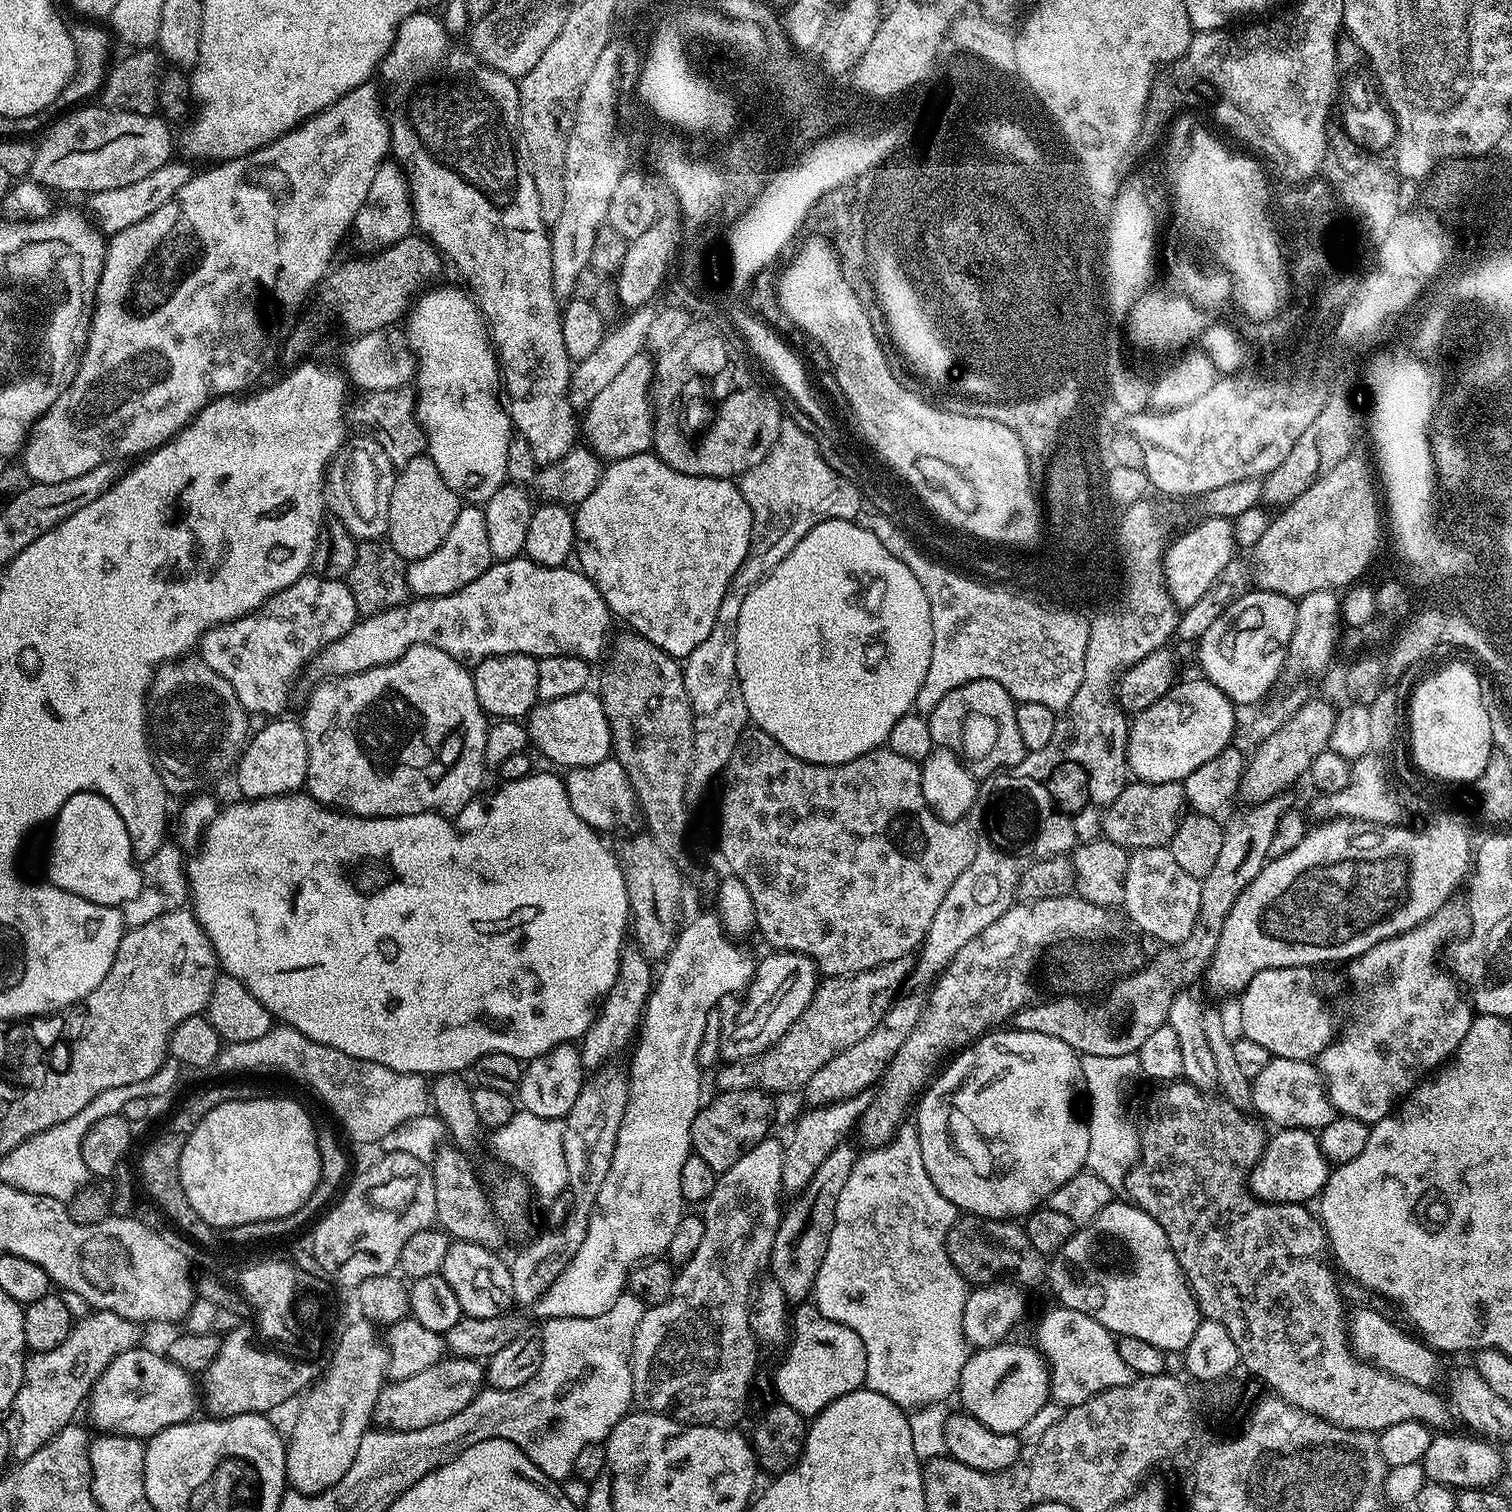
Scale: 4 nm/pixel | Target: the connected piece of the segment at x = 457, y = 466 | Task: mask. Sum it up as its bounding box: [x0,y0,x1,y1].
[406,288,514,506]

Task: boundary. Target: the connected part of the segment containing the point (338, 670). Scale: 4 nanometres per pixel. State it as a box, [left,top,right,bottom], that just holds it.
[310,558,614,678]

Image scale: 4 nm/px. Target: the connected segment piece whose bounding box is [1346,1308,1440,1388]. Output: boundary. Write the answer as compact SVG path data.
M1360 1308L1349 1315L1346 1320L1346 1331L1350 1350L1365 1364L1373 1364L1388 1372L1391 1376L1402 1378L1406 1382L1414 1382L1414 1386L1432 1388L1440 1376L1440 1364L1437 1353L1421 1342L1415 1335L1407 1336L1399 1328L1391 1324L1380 1312L1372 1308Z

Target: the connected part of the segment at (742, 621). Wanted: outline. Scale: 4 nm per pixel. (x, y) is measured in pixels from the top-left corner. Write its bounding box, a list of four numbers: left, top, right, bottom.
[736,520,934,764]

